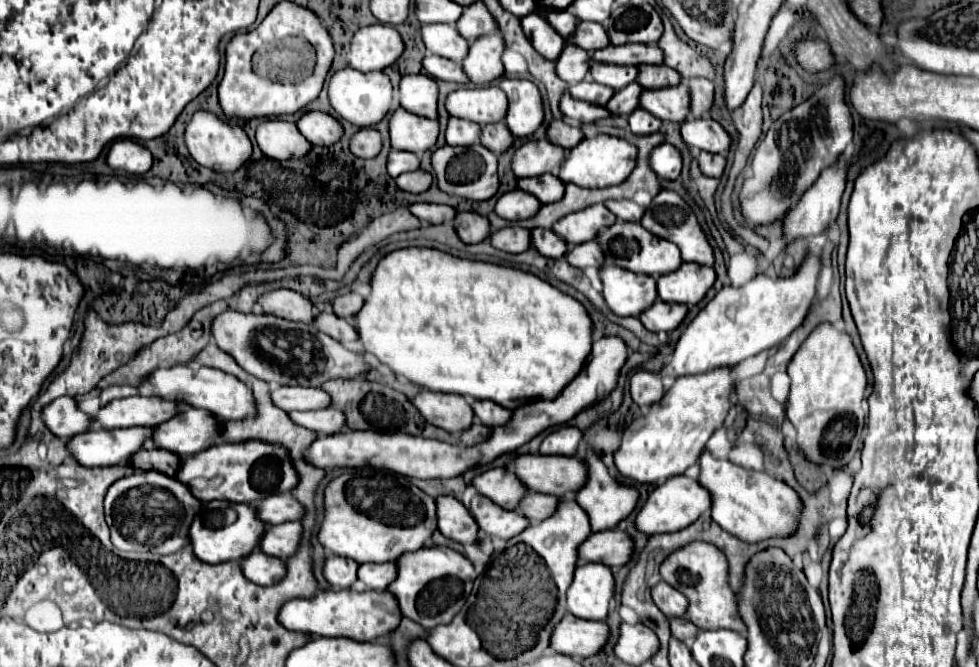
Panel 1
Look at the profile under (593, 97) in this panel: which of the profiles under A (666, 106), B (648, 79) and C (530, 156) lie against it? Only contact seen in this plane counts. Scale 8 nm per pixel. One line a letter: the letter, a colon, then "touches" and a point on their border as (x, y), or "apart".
A: apart
B: apart
C: apart

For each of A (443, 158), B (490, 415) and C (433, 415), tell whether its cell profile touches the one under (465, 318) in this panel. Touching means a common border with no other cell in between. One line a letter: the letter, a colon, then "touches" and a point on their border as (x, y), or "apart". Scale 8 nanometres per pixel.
A: apart
B: touches (493, 402)
C: touches (445, 392)

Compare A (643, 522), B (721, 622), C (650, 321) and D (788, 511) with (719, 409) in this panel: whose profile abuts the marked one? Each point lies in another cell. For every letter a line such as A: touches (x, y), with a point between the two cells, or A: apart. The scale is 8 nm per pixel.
A: touches (668, 478)
B: apart
C: apart
D: touches (700, 454)

